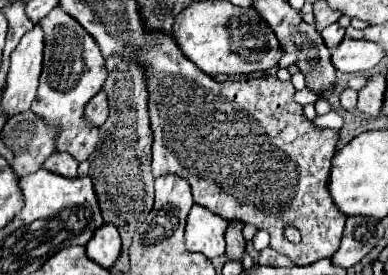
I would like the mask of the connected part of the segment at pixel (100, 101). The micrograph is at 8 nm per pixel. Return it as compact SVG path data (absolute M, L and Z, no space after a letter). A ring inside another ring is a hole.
M100 91L98 95L94 95L94 99L90 99L88 107L86 107L86 117L96 125L100 127L106 117L108 117L108 97L104 91Z

